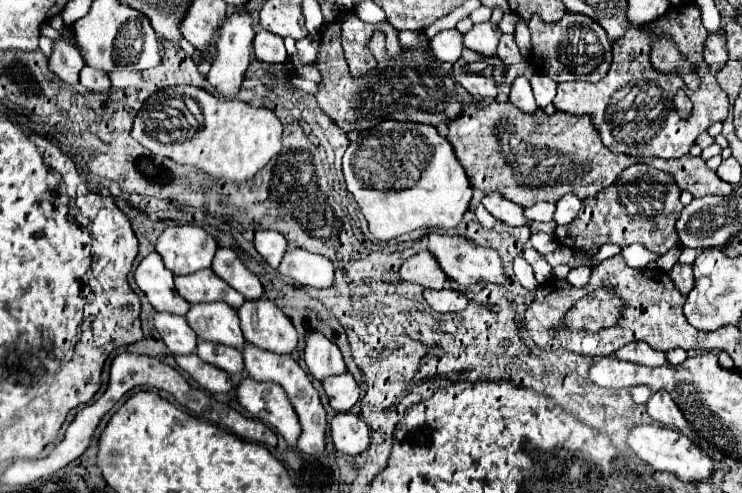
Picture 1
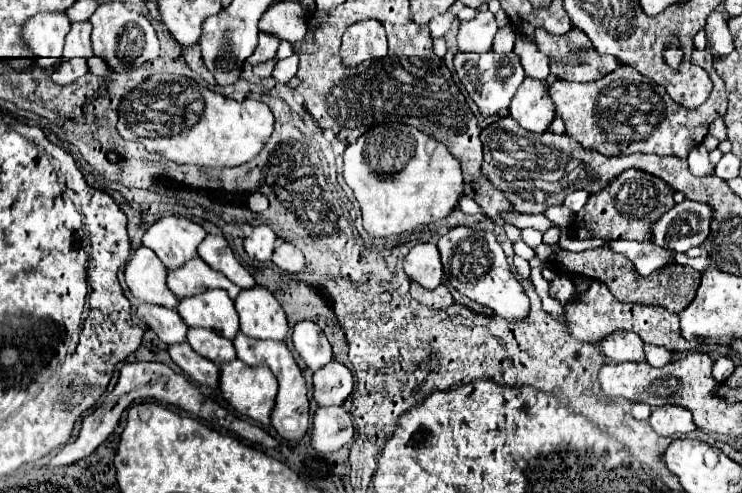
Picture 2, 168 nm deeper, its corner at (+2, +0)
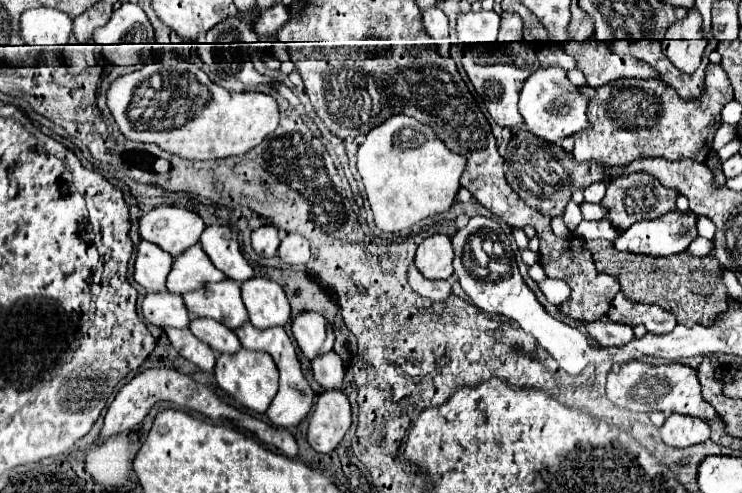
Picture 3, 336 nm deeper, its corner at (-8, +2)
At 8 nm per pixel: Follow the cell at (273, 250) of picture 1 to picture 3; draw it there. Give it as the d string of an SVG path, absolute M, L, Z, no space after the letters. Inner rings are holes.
M267 224L267 226L261 226L261 228L253 230L251 242L253 242L253 250L255 250L259 256L265 256L265 258L275 256L275 254L277 254L277 246L279 246L277 228L271 226L271 224Z

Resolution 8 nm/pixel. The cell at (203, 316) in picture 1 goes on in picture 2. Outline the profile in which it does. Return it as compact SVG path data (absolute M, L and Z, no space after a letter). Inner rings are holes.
M207 290L199 296L183 298L177 310L187 326L213 330L227 340L233 340L239 332L239 316L225 290Z

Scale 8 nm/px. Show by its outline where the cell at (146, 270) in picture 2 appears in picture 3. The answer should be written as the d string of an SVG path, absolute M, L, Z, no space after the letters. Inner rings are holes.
M141 240L137 246L137 260L135 260L133 278L147 292L165 290L165 278L171 272L171 264L173 264L171 254L163 252L157 244Z

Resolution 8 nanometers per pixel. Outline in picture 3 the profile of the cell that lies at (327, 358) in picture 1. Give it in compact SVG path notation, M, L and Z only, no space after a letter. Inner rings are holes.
M301 312L291 322L291 332L307 360L333 350L331 324L319 312Z

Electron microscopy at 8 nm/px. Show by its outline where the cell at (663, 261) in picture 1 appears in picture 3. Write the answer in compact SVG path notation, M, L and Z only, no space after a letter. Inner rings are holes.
M697 216L697 231L698 235L713 240L716 227L713 222L706 216Z

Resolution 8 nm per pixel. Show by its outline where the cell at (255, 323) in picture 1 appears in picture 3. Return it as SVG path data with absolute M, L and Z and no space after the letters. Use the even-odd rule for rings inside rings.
M251 278L241 284L241 298L255 328L285 326L289 322L289 302L277 282Z

